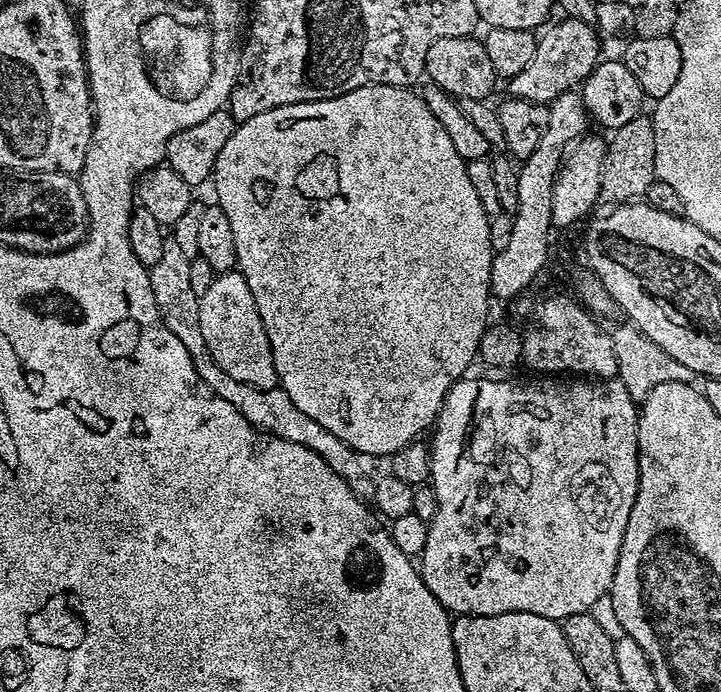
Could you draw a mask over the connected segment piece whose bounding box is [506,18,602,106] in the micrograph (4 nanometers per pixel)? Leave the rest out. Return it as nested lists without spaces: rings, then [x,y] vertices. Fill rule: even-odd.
[[[579,18],[560,20],[557,24],[551,24],[552,23],[549,23],[547,27],[536,36],[534,54],[530,58],[530,62],[526,62],[526,66],[522,66],[522,70],[518,74],[514,74],[512,80],[507,81],[506,88],[508,88],[507,95],[509,97],[517,100],[529,100],[532,104],[539,104],[541,106],[547,105],[554,97],[561,96],[563,92],[575,89],[577,85],[587,78],[590,74],[590,70],[595,68],[601,59],[601,38],[596,36],[594,30],[584,24]]]

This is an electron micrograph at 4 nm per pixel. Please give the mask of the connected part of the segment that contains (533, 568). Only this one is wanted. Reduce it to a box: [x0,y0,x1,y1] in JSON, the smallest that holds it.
[418,378,624,622]

